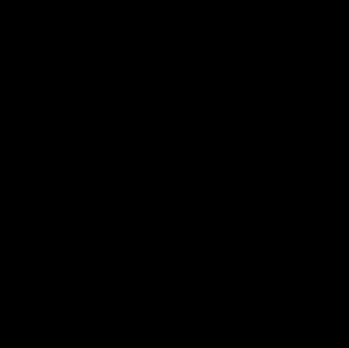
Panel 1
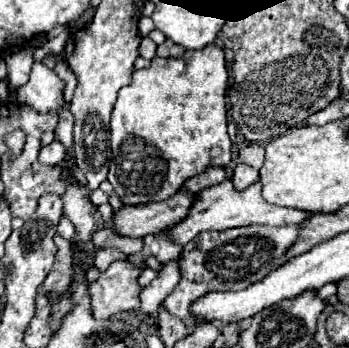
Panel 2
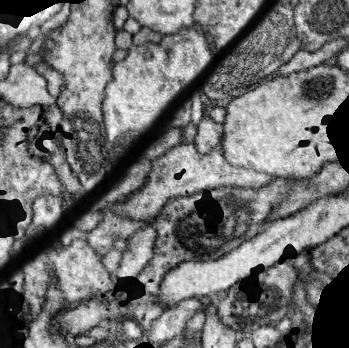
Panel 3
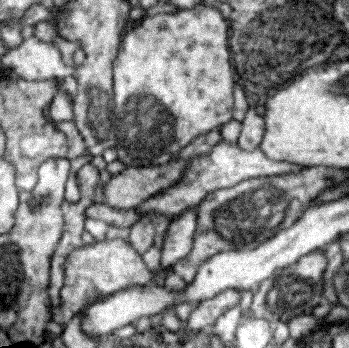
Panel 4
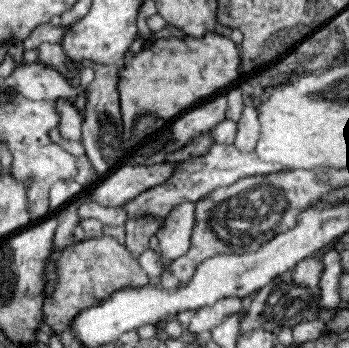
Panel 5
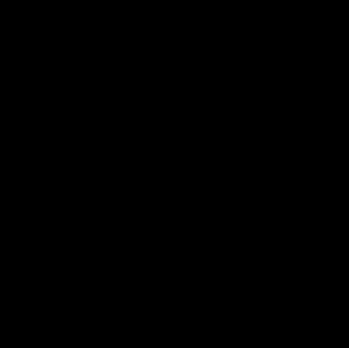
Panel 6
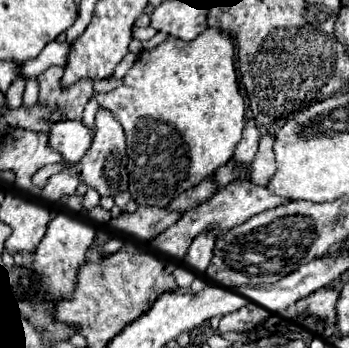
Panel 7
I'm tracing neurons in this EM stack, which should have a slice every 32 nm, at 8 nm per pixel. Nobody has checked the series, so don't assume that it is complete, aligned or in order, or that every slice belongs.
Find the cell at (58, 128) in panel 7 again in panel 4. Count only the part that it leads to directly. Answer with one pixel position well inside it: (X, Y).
(62, 108)

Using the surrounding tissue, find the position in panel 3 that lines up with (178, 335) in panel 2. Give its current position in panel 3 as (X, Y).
(154, 314)

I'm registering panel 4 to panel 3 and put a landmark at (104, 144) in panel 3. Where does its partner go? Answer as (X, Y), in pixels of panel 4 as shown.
(112, 111)

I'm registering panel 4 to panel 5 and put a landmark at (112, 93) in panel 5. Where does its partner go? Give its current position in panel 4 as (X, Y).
(104, 72)

